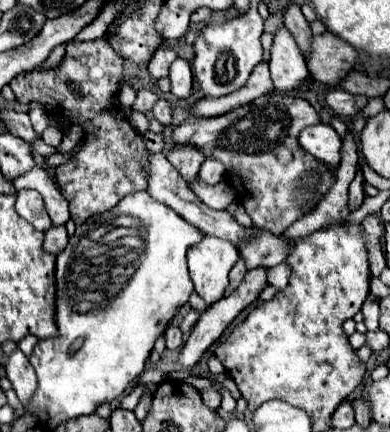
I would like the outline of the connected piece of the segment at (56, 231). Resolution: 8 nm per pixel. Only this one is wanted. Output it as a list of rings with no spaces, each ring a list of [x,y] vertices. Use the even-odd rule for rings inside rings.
[[[52,226],[44,238],[44,250],[50,254],[58,254],[66,248],[66,242],[68,242],[66,228],[64,226]]]

